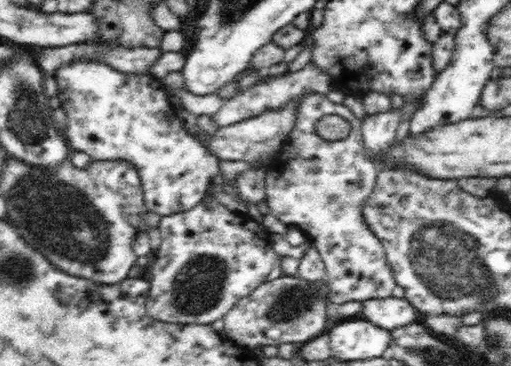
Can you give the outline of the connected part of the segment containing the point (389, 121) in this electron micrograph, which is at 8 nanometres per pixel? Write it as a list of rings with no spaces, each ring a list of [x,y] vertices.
[[[424,93],[418,100],[405,100],[402,111],[389,110],[378,114],[370,114],[362,119],[361,130],[367,155],[378,159],[380,155],[388,153],[394,142],[398,124],[404,117],[409,117],[418,111],[424,103]]]

